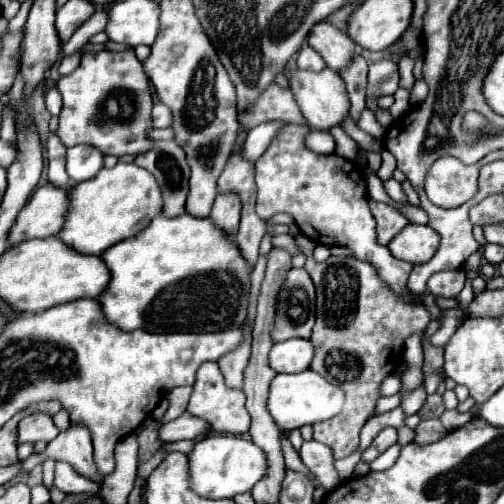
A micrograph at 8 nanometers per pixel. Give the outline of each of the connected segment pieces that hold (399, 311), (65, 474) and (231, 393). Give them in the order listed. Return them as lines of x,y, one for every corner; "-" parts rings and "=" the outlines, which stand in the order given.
304,235
296,237
296,245
306,255
304,269
308,271
308,275
312,277
312,281
316,285
316,299
318,299
316,301
316,325
314,325
314,331
310,337
310,341
314,345
314,359
312,359
310,369
320,373
326,381
340,385
340,389
344,389
344,393
346,393
344,409
336,417
314,425
314,439
328,445
334,451
334,459
340,459
340,457
350,455
358,447
360,429
374,415
374,405
380,397
378,385
382,383
384,377
394,373
396,365
400,365
400,361
402,361
404,339
410,333
422,333
430,321
430,315
424,305
412,305
412,303
400,301
396,295
392,295
392,291
386,289
384,283
376,277
376,271
372,271
372,265
358,261
352,255
348,255
348,257
332,255
326,261
316,261
314,259
316,245
312,239
308,239
=
56,463
56,479
54,479
54,485
64,491
64,493
88,493
88,495
94,495
100,485
96,485
94,481
88,481
86,477
80,477
70,465
64,465
64,463
=
210,361
200,365
198,373
196,373
196,383
194,383
194,391
188,403
188,413
210,421
212,429
218,433
230,433
230,435
244,435
250,429
250,415
244,407
244,393
238,389
232,389
226,385
224,375
218,369
218,363

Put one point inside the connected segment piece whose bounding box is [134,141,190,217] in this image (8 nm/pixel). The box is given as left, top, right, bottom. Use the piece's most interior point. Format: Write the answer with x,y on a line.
167,162

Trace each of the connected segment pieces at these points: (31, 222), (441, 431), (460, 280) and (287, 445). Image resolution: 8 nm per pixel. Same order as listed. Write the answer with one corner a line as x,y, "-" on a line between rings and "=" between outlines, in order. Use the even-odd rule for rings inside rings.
44,185
34,191
32,199
20,209
16,223
8,233
10,245
28,239
46,239
60,231
64,223
64,209
68,209
68,191
=
430,419
430,421
422,421
416,429
414,429
414,443
418,445
426,445
426,443
434,443
438,439
442,439
448,431
444,429
444,425
440,423
440,419
=
440,271
428,279
428,292
438,297
456,297
464,287
464,271
=
280,431
280,439
282,439
282,453
284,453
284,461
286,461
286,467
288,469
294,469
294,471
300,471
300,473
306,473
312,477
312,473
304,467
304,463
300,461
300,455
298,451
292,447
292,443
286,439
284,431

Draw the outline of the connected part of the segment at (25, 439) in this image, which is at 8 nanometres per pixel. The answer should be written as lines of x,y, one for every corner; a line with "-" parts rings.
34,413
34,415
28,415
20,421
18,425
18,445
22,443
38,443
38,441
44,441
44,443
50,443
60,431
56,429
52,417
48,417
46,413

